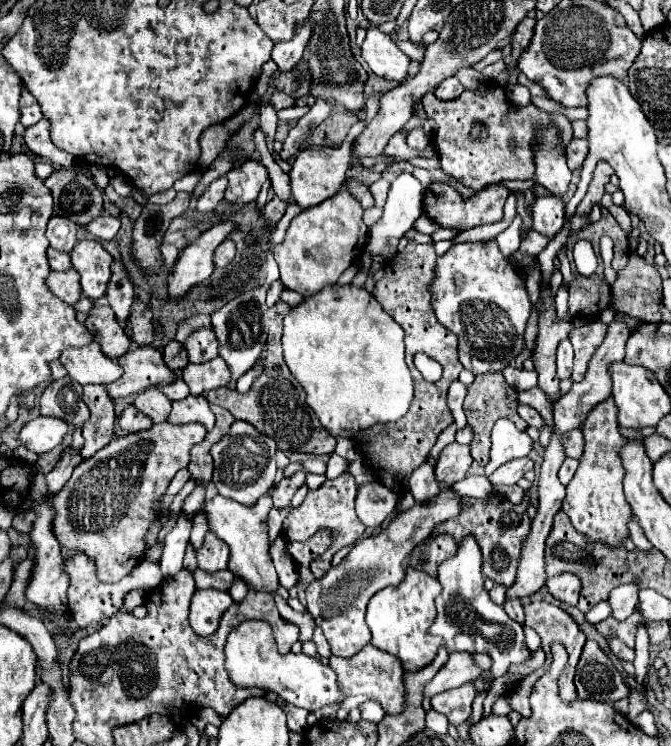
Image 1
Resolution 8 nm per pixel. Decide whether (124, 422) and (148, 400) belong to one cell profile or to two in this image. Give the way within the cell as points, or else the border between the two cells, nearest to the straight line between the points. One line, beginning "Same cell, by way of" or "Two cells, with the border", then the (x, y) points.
Two cells, with the border (134, 403), (143, 413), (145, 413), (145, 415), (148, 415), (152, 419), (152, 424)

